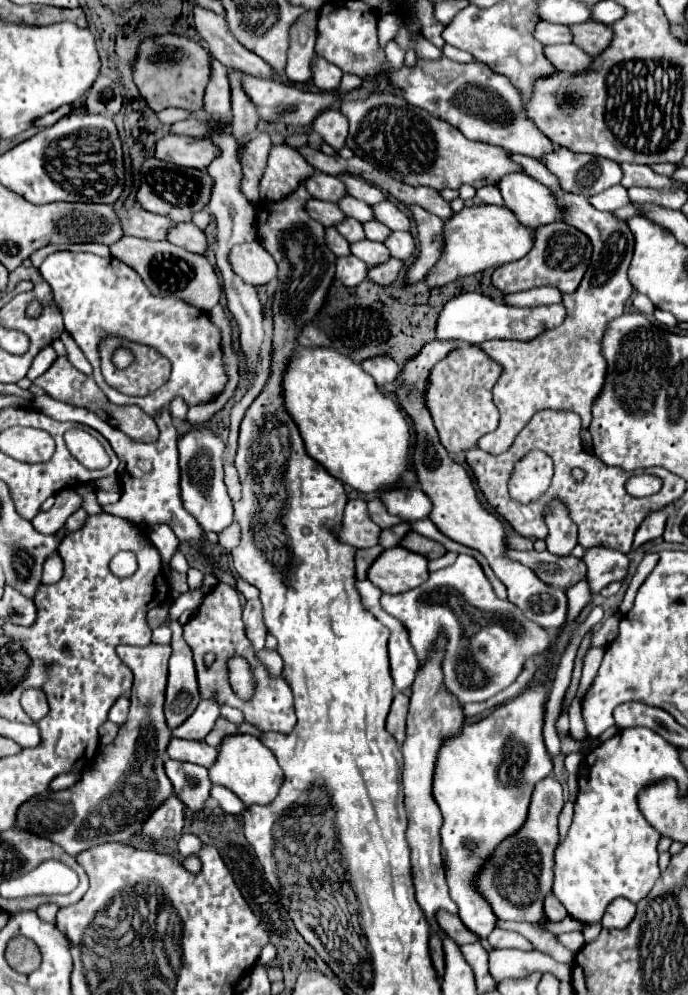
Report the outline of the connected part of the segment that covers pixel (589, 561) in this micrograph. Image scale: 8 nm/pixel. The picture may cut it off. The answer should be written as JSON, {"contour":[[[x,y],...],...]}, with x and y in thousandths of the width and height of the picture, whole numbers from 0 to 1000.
{"contour":[[[859,551],[847,559],[856,575],[856,587],[868,597],[888,585],[906,585],[914,571],[914,561],[906,555],[885,553],[885,551]]]}

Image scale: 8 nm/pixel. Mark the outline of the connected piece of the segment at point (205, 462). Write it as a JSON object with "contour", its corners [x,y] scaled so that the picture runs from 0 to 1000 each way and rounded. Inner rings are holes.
{"contour":[[[281,430],[260,438],[260,468],[263,468],[263,501],[266,509],[286,521],[298,535],[318,535],[339,525],[339,505],[324,484],[324,454],[327,444],[304,430]]]}

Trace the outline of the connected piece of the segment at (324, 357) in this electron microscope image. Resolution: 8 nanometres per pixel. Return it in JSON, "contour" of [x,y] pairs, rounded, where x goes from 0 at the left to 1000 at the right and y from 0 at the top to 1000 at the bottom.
{"contour":[[[435,348],[417,364],[420,366],[414,366],[414,376],[408,382],[411,406],[417,416],[435,428],[446,456],[469,466],[475,474],[484,476],[490,482],[525,494],[548,494],[554,490],[571,488],[580,482],[583,474],[592,470],[592,454],[597,448],[594,424],[589,416],[577,410],[577,406],[548,392],[542,380],[528,374],[522,366],[484,350]]]}

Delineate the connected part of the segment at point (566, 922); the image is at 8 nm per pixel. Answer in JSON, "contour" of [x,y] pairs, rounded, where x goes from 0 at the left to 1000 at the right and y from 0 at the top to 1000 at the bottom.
{"contour":[[[826,920],[815,927],[811,928],[798,927],[792,930],[782,930],[782,929],[778,930],[807,940],[821,937],[830,937],[830,936],[846,937],[850,931],[850,929],[839,926],[837,924],[831,923],[828,920]]]}

